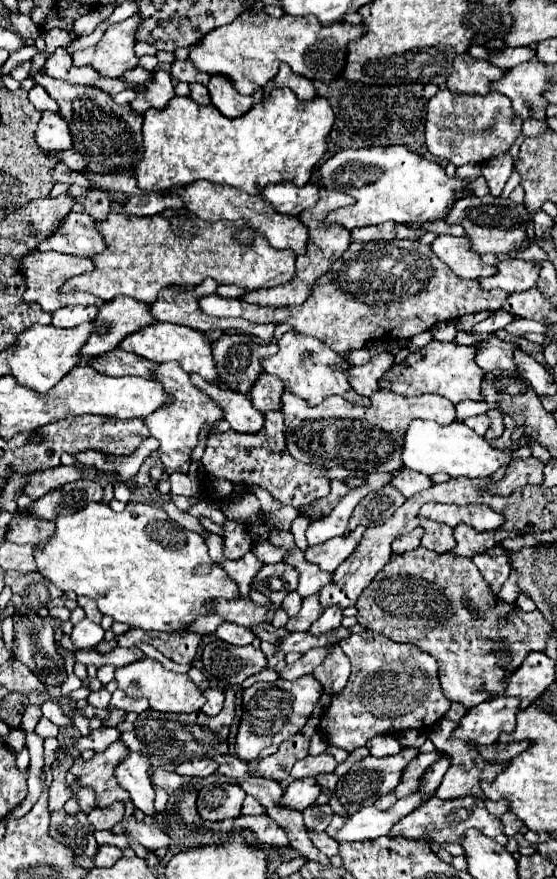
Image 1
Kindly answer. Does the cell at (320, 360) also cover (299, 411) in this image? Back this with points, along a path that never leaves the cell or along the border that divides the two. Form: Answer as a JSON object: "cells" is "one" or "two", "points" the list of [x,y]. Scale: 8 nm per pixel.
{"cells":"two","points":[[284,391],[292,392],[304,398],[308,405],[312,407],[322,404],[328,397],[333,397],[334,395],[342,396],[353,404],[361,405]]}

